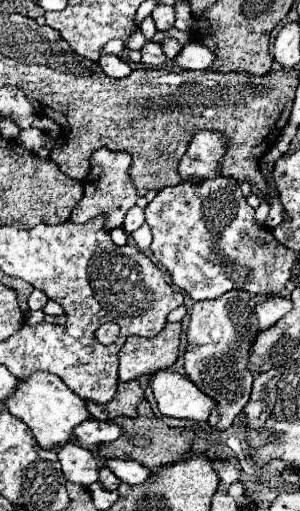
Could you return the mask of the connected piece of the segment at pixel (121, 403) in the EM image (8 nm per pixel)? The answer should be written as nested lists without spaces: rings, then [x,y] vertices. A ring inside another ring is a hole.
[[[128,381],[124,385],[118,385],[118,391],[114,395],[114,399],[106,405],[96,405],[92,401],[88,401],[88,411],[92,413],[94,419],[100,421],[108,421],[120,415],[126,417],[138,417],[138,403],[144,399],[144,389],[140,387],[138,381]]]

